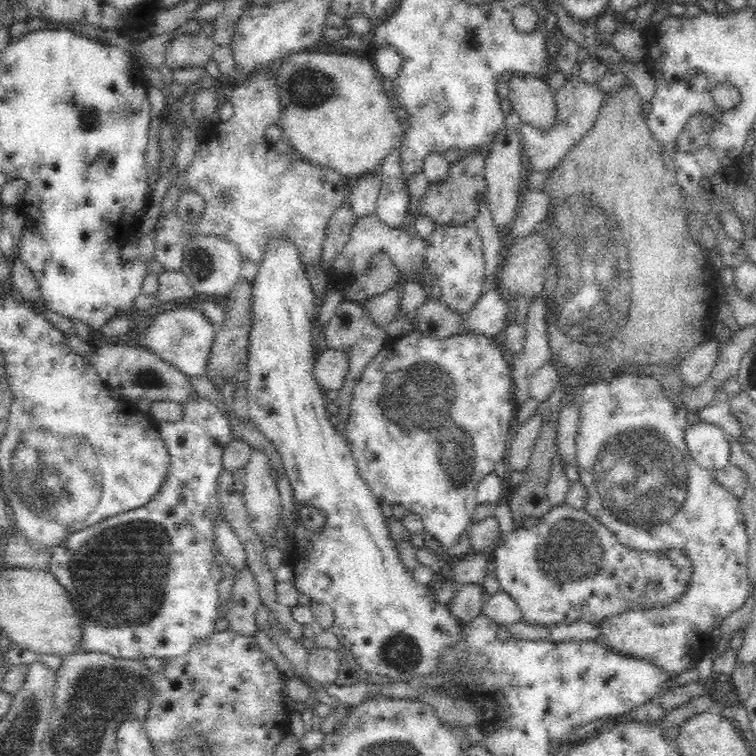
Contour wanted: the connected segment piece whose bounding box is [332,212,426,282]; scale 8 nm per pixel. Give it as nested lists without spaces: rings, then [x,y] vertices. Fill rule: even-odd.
[[[368,214],[364,218],[358,218],[354,224],[354,232],[350,234],[348,244],[344,246],[344,250],[338,254],[338,258],[334,260],[332,268],[342,270],[342,274],[346,274],[346,280],[350,282],[352,276],[364,272],[368,268],[368,264],[372,262],[372,258],[384,252],[388,254],[396,266],[400,268],[400,276],[416,276],[416,272],[422,268],[422,260],[424,260],[424,252],[426,252],[426,244],[422,238],[418,236],[410,236],[410,232],[406,232],[402,226],[400,228],[390,228],[384,220],[378,218],[378,214]]]

